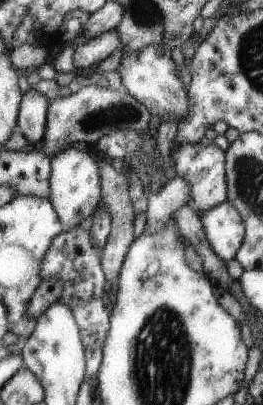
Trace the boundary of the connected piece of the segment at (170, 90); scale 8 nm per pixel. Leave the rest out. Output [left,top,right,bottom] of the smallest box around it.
[118,43,189,121]

